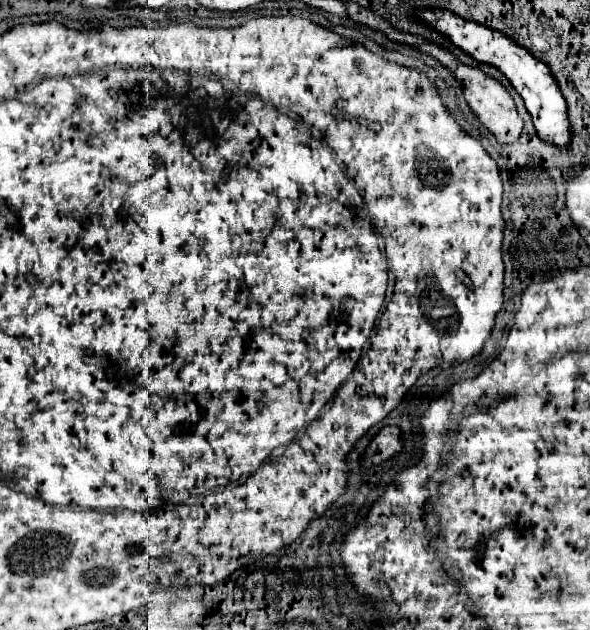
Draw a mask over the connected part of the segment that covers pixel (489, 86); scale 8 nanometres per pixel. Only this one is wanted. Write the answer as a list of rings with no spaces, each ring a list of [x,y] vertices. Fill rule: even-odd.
[[[427,44],[423,52],[425,52],[427,56],[437,58],[443,66],[447,66],[447,62],[449,62],[447,68],[453,72],[455,80],[461,84],[465,102],[469,104],[469,108],[473,110],[473,114],[479,118],[479,122],[497,138],[499,144],[513,144],[513,142],[517,142],[517,138],[521,136],[521,130],[523,130],[523,120],[521,120],[519,114],[517,114],[517,108],[515,108],[513,98],[507,94],[507,90],[505,90],[497,80],[485,76],[485,74],[483,74],[481,70],[477,70],[477,68],[461,66],[457,60],[453,60],[453,56],[451,56],[447,50],[441,50],[441,48],[437,48],[437,46],[429,46],[429,44]]]

